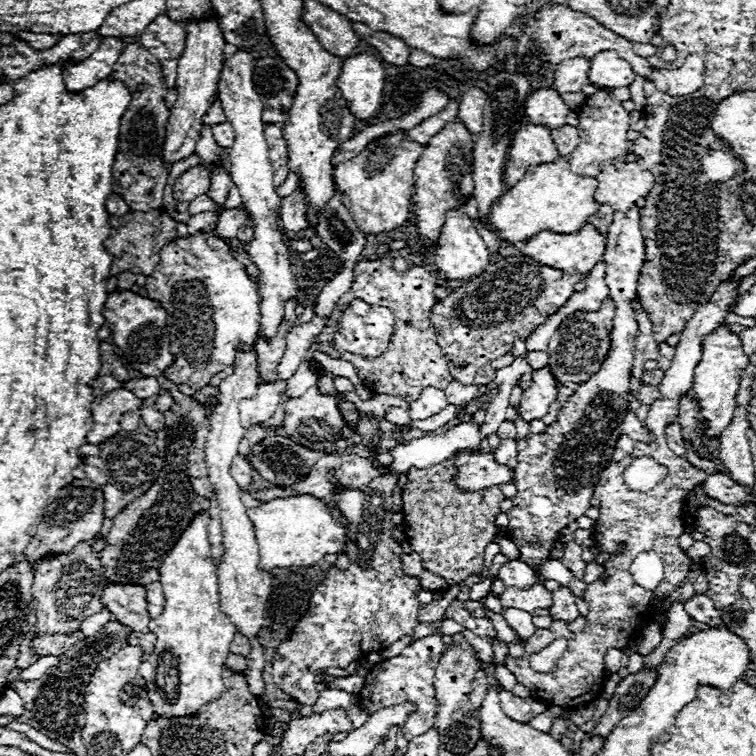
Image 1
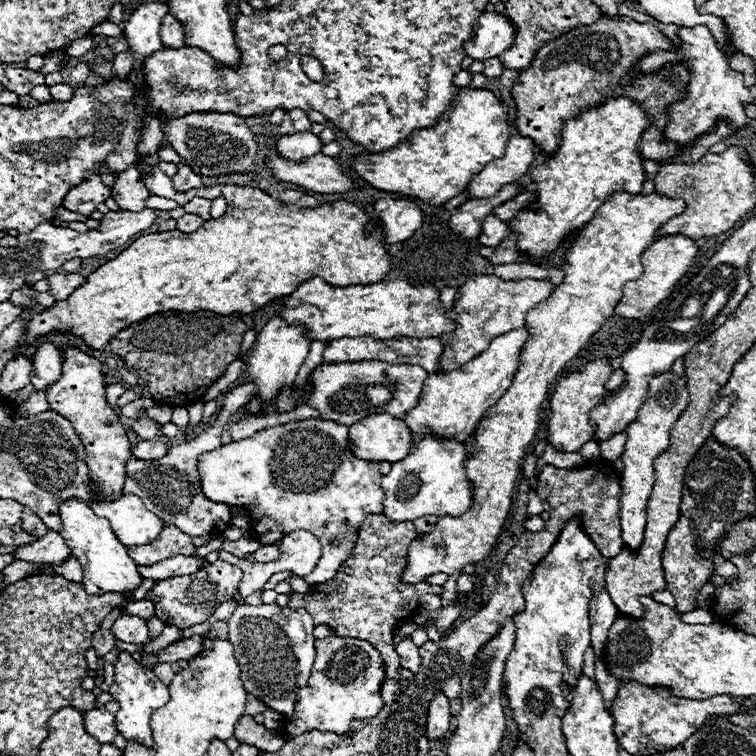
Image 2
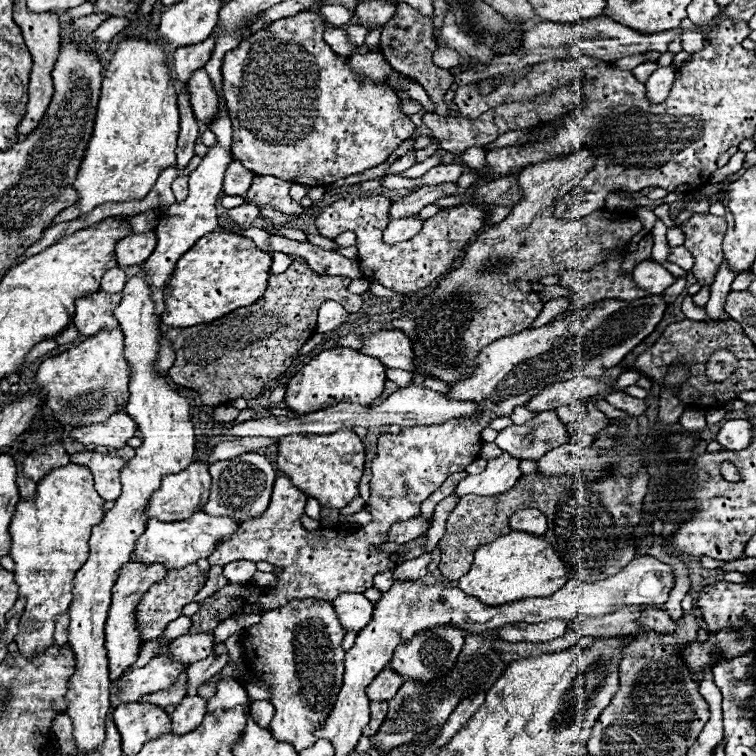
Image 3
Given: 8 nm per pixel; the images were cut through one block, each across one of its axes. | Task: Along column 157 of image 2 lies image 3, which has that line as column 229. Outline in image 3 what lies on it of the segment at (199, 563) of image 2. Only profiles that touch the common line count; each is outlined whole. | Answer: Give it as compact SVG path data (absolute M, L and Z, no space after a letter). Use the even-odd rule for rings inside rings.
M238 560L224 566L224 576L230 582L250 582L254 574L256 574L256 564L248 560Z

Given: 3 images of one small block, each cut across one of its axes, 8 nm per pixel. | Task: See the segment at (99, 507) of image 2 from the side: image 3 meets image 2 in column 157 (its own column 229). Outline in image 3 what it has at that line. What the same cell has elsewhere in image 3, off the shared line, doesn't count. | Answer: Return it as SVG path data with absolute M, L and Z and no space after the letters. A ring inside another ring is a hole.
M196 510L188 520L174 520L174 522L162 522L162 520L148 520L146 532L138 538L134 558L136 562L162 562L166 568L182 568L186 564L194 564L200 558L208 558L210 552L220 544L224 538L234 536L234 530L238 530L240 522L232 516L208 516L204 510Z

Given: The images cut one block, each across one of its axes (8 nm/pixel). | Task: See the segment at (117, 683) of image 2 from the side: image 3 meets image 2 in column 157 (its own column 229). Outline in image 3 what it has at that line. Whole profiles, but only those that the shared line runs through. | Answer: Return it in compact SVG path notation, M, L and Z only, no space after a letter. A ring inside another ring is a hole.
M222 678L216 682L216 694L208 698L206 714L214 714L216 710L230 710L236 706L246 706L250 702L242 684L236 678Z

